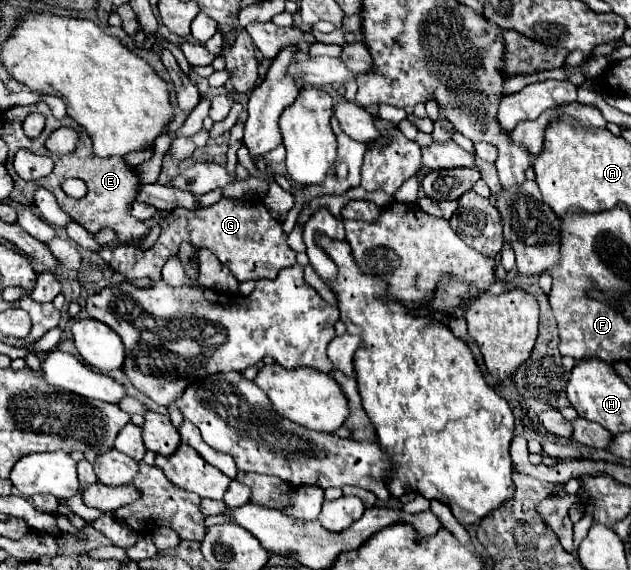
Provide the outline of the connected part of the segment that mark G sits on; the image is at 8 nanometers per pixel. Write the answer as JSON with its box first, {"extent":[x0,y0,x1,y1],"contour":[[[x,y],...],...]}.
{"extent":[113,198,295,282],"contour":[[[221,198],[217,204],[199,210],[177,208],[161,222],[163,232],[149,250],[139,250],[133,244],[121,244],[113,248],[113,270],[125,278],[149,278],[161,280],[161,268],[169,256],[177,254],[179,242],[193,242],[195,248],[209,248],[223,264],[229,266],[239,282],[277,278],[279,270],[295,264],[295,250],[287,244],[283,224],[275,220],[263,202],[243,202],[235,198]]]}

